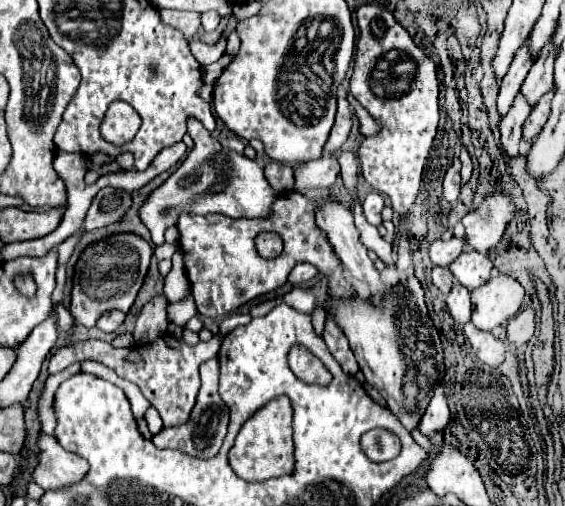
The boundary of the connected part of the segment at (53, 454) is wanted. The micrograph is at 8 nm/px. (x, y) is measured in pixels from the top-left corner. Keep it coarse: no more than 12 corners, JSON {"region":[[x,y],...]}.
{"region":[[41,433],[33,479],[61,489],[85,479],[89,463]]}

